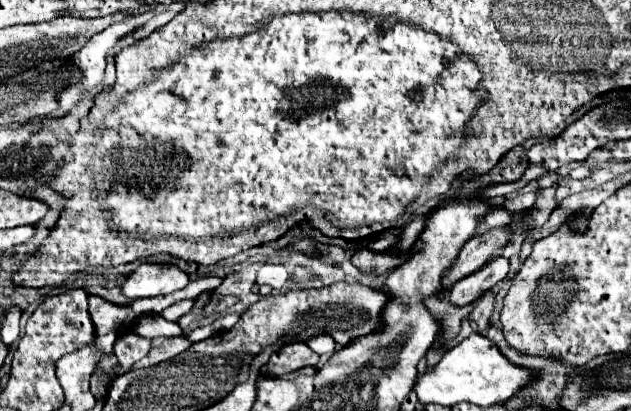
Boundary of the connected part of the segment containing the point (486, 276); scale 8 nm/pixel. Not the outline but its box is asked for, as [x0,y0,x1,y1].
[449,256,509,306]

